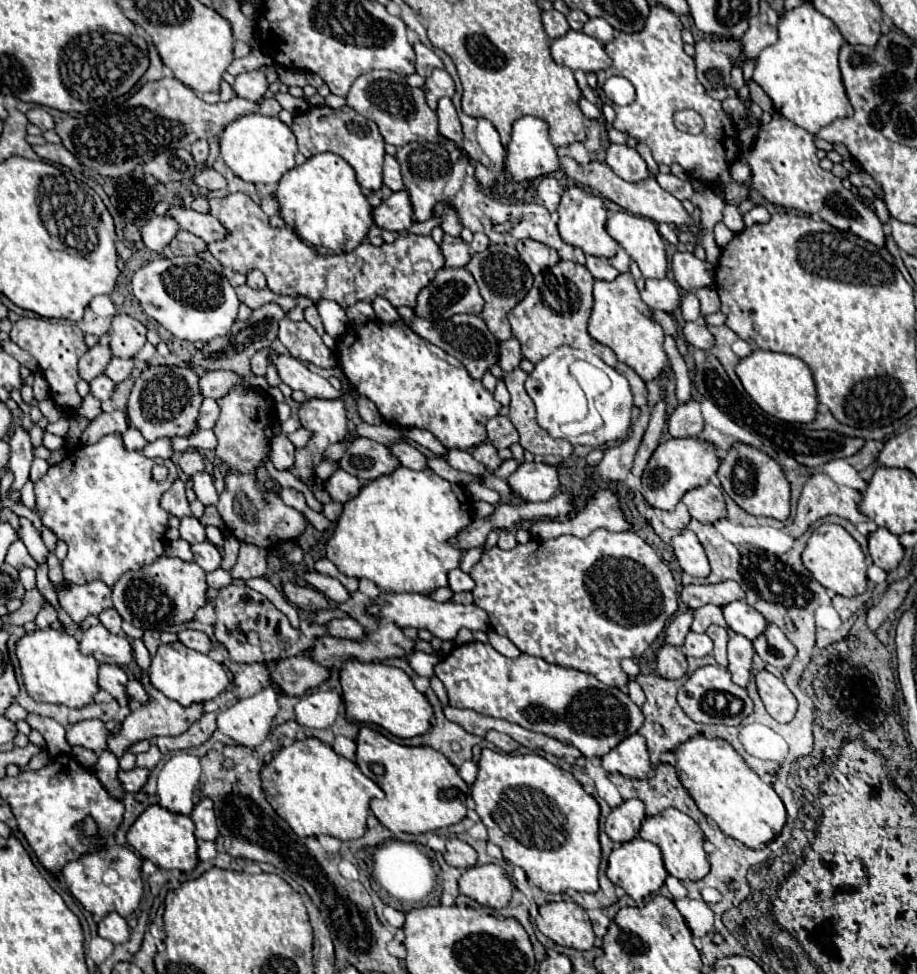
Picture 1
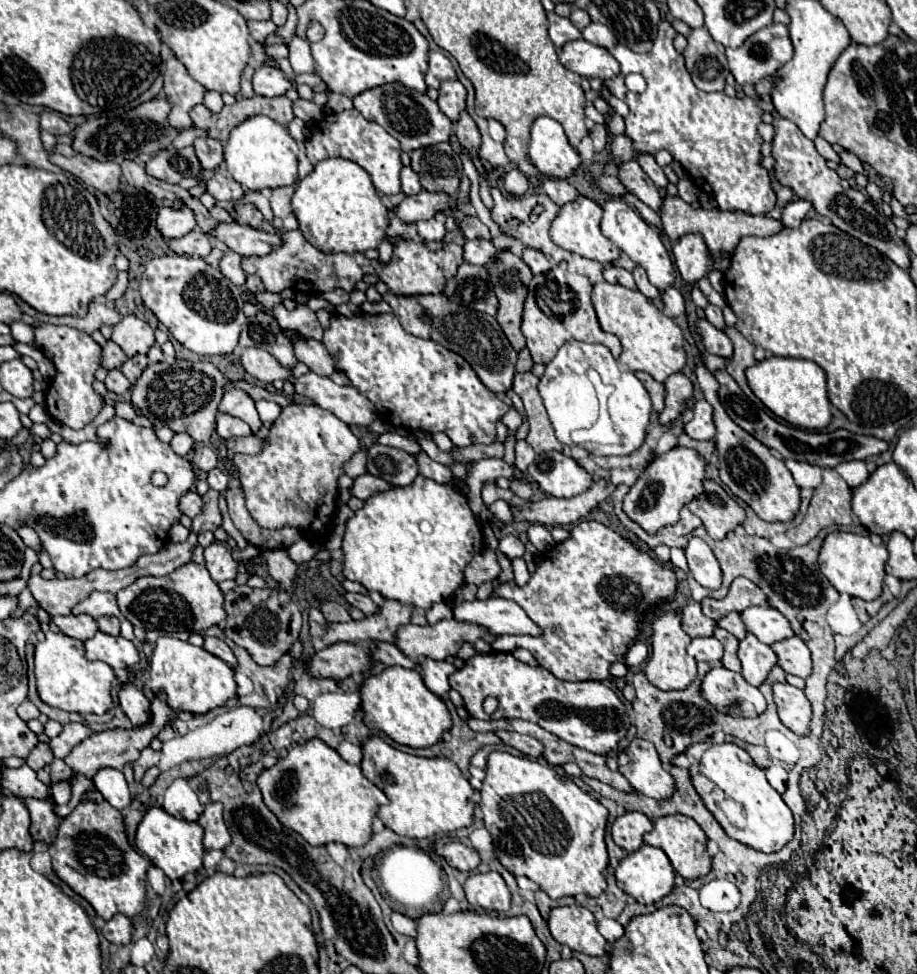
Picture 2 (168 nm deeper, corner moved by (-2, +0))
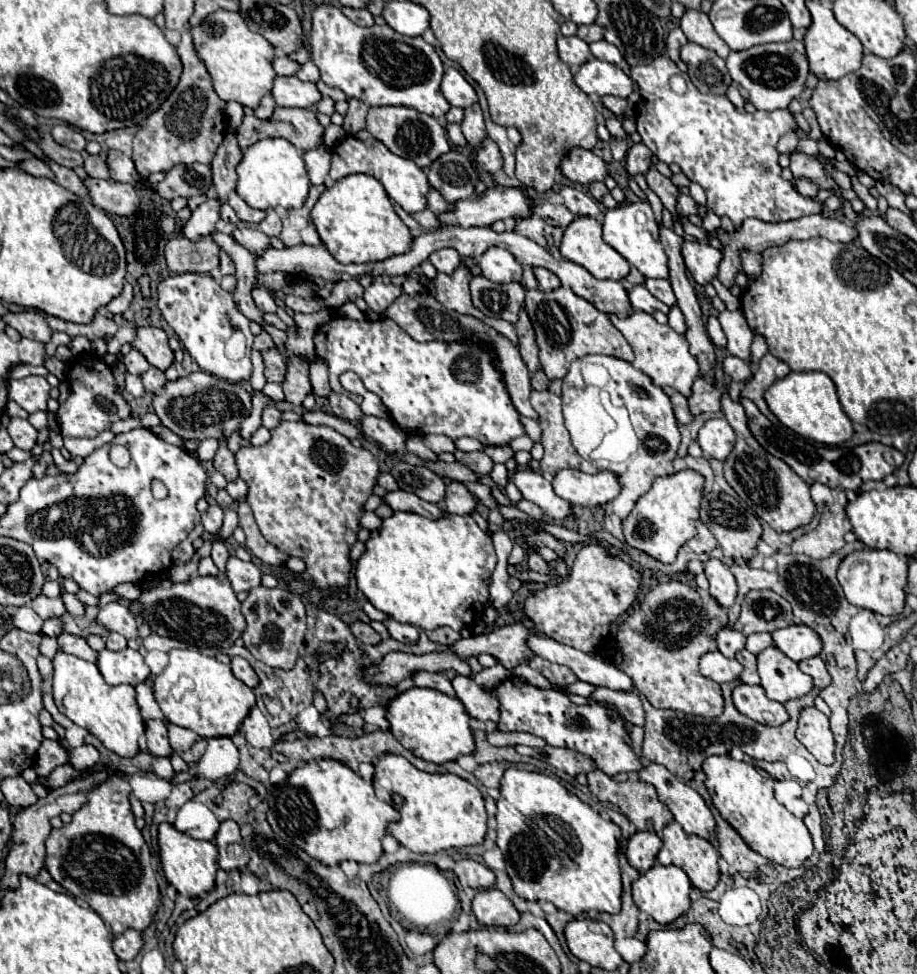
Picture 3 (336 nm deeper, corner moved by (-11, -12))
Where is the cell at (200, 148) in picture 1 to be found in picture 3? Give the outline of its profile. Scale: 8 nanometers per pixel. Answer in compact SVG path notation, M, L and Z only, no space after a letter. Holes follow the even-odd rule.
M225 134L221 146L217 148L217 154L213 156L211 170L213 170L213 186L217 192L217 198L221 198L221 204L227 202L227 194L235 190L237 184L237 172L235 166L241 162L241 150L237 146L235 134Z

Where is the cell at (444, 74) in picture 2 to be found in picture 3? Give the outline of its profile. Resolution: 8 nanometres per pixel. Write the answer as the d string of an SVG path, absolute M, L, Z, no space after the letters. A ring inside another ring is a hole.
M447 68L445 70L443 82L441 82L441 92L443 92L445 100L451 106L467 108L467 106L471 106L471 104L477 102L477 94L475 94L473 86L455 68Z

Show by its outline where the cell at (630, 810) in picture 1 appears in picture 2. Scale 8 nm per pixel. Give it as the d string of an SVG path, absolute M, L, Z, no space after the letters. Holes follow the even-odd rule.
M626 812L624 816L616 818L612 824L612 838L614 842L626 850L634 852L642 846L642 836L652 830L652 822L640 812Z

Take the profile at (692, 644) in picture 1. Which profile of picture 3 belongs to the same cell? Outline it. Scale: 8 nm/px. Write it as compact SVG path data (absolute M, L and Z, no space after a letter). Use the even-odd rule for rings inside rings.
M709 652L699 662L701 674L715 680L715 682L731 682L743 670L735 658L725 658L721 652Z

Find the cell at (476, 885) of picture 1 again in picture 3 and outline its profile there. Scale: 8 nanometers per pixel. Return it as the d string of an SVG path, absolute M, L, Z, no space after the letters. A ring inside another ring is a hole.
M497 888L479 890L473 898L473 914L483 926L513 926L519 922L519 912L513 902Z

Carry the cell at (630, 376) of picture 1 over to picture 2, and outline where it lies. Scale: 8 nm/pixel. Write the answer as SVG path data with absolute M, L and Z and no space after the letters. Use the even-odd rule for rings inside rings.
M638 372L636 374L642 382L644 382L644 386L646 386L646 390L650 392L650 398L652 398L652 404L654 404L654 410L656 412L662 412L664 410L664 396L666 396L666 388L664 388L664 384L660 384L660 382L656 382L650 374L646 374L646 372Z

